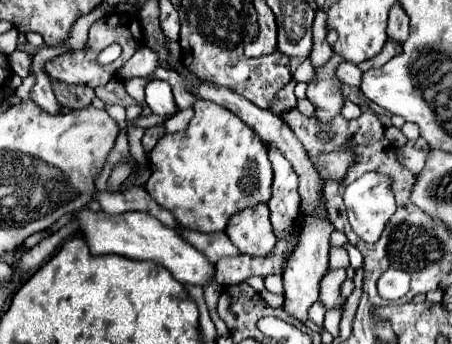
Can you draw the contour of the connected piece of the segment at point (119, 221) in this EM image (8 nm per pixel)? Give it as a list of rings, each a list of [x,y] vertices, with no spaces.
[[[82,209],[76,213],[80,219],[80,229],[84,233],[84,239],[90,245],[92,255],[102,253],[116,253],[128,259],[140,259],[140,261],[154,261],[162,267],[166,267],[174,279],[178,279],[184,285],[210,285],[216,275],[216,265],[208,261],[208,257],[198,251],[194,245],[190,245],[180,233],[160,223],[156,217],[148,213],[122,213],[122,215],[108,215],[104,211],[92,213],[88,209]]]

